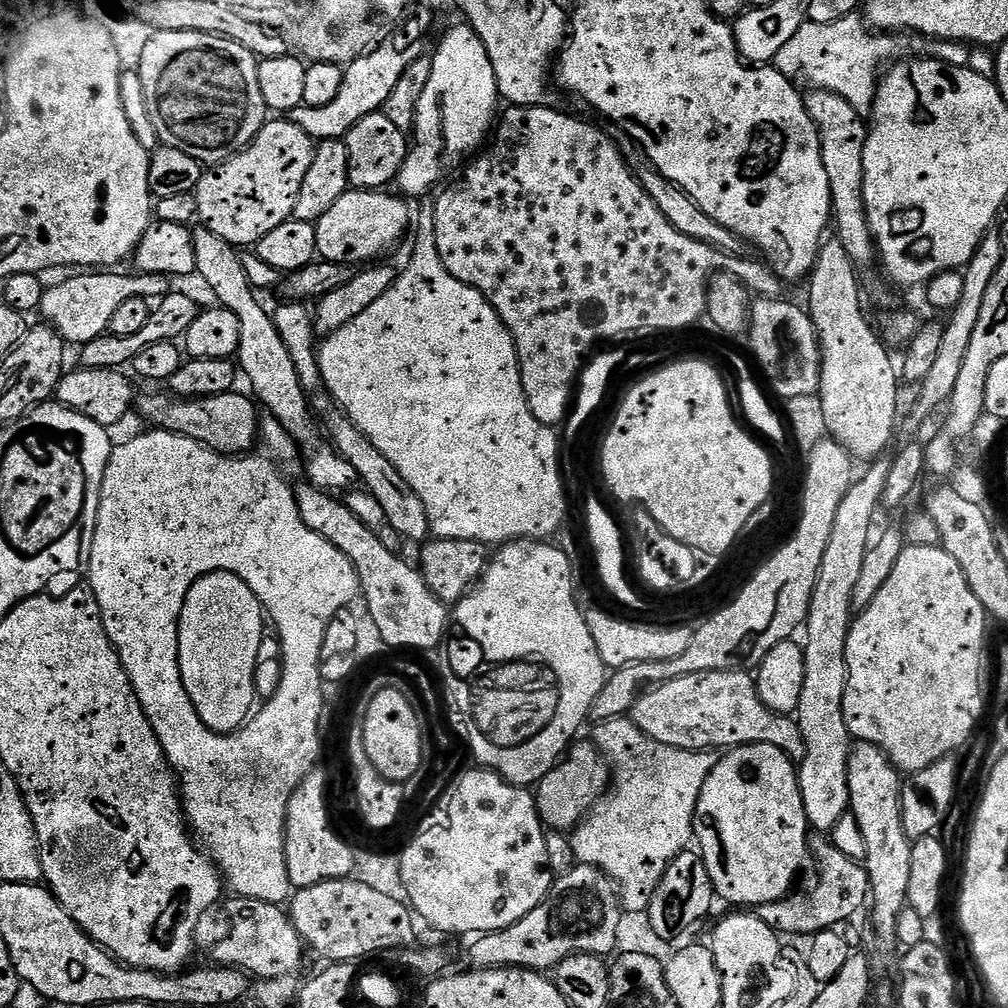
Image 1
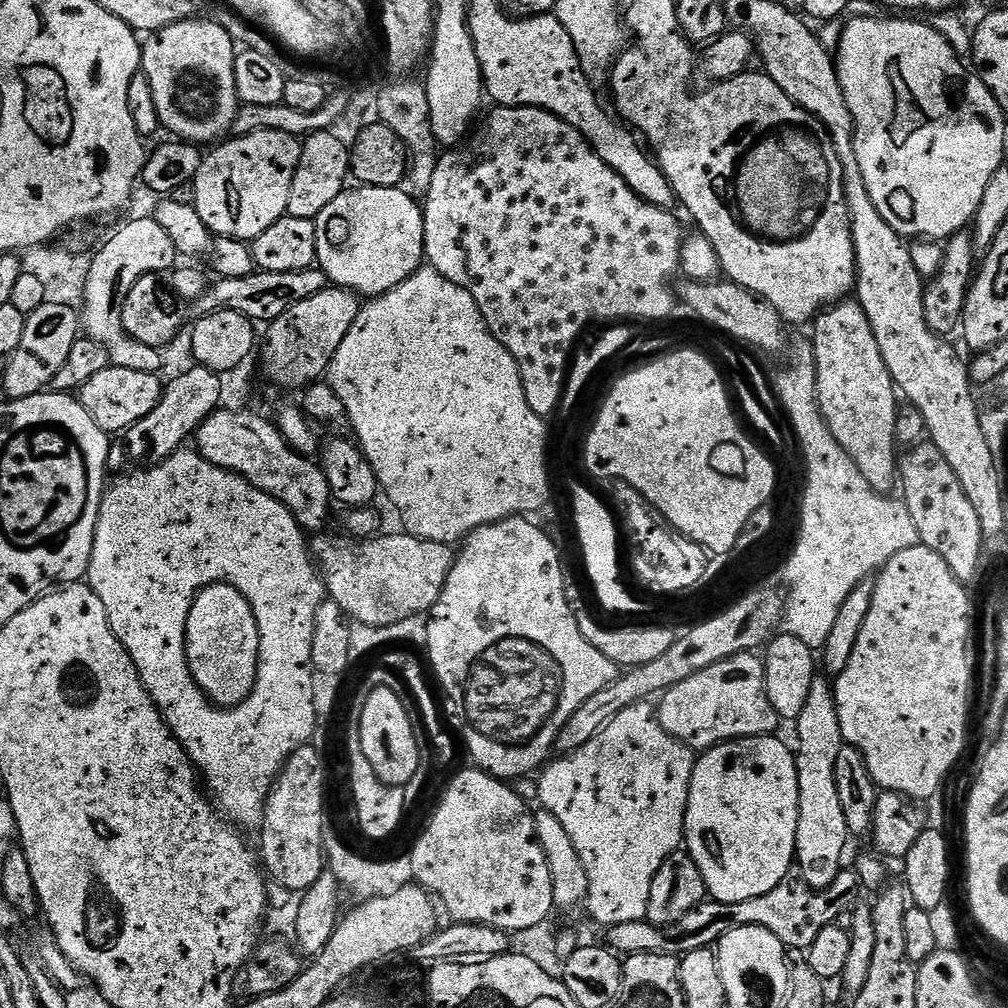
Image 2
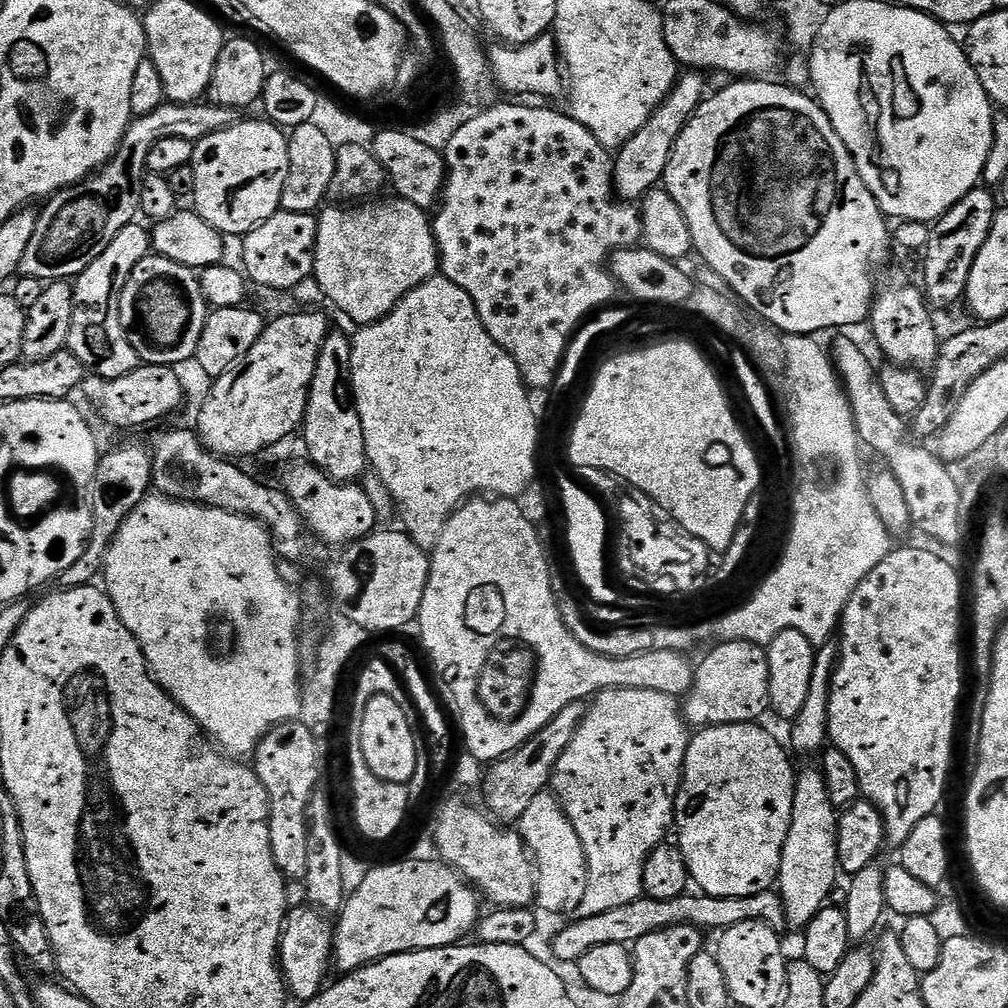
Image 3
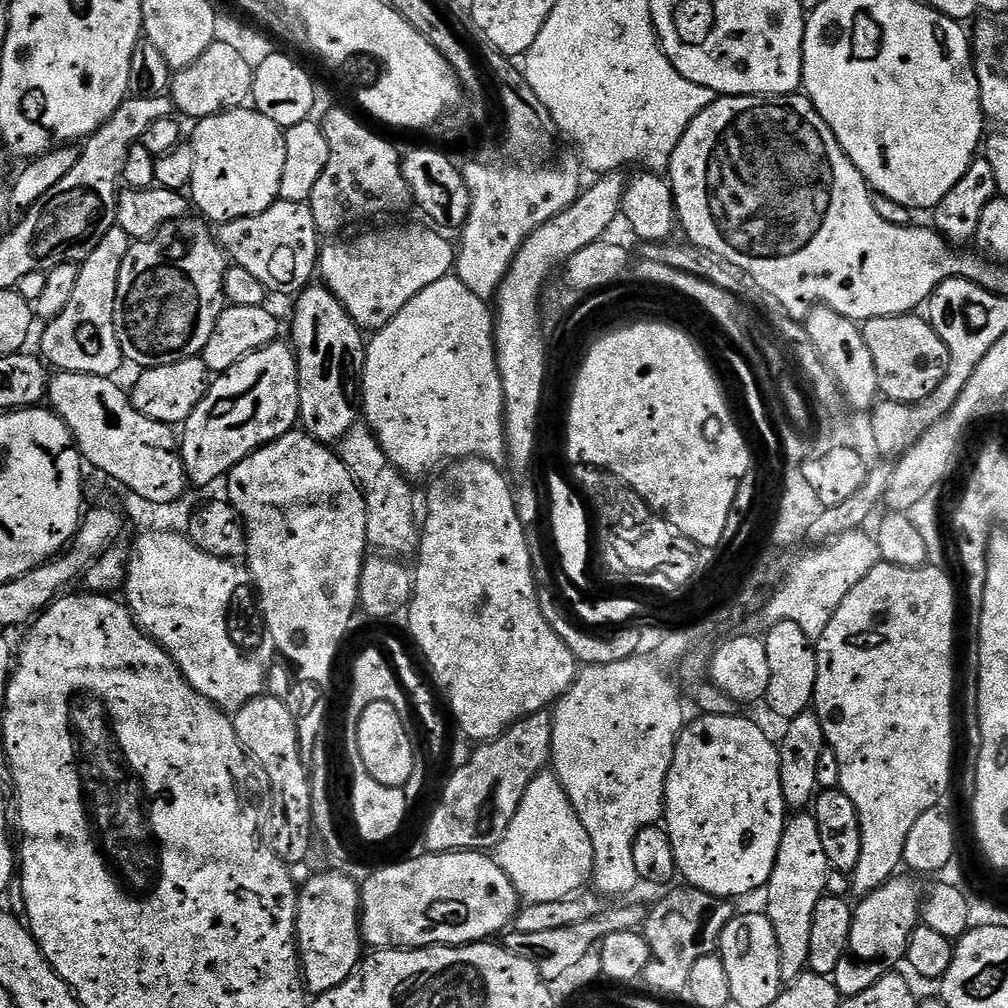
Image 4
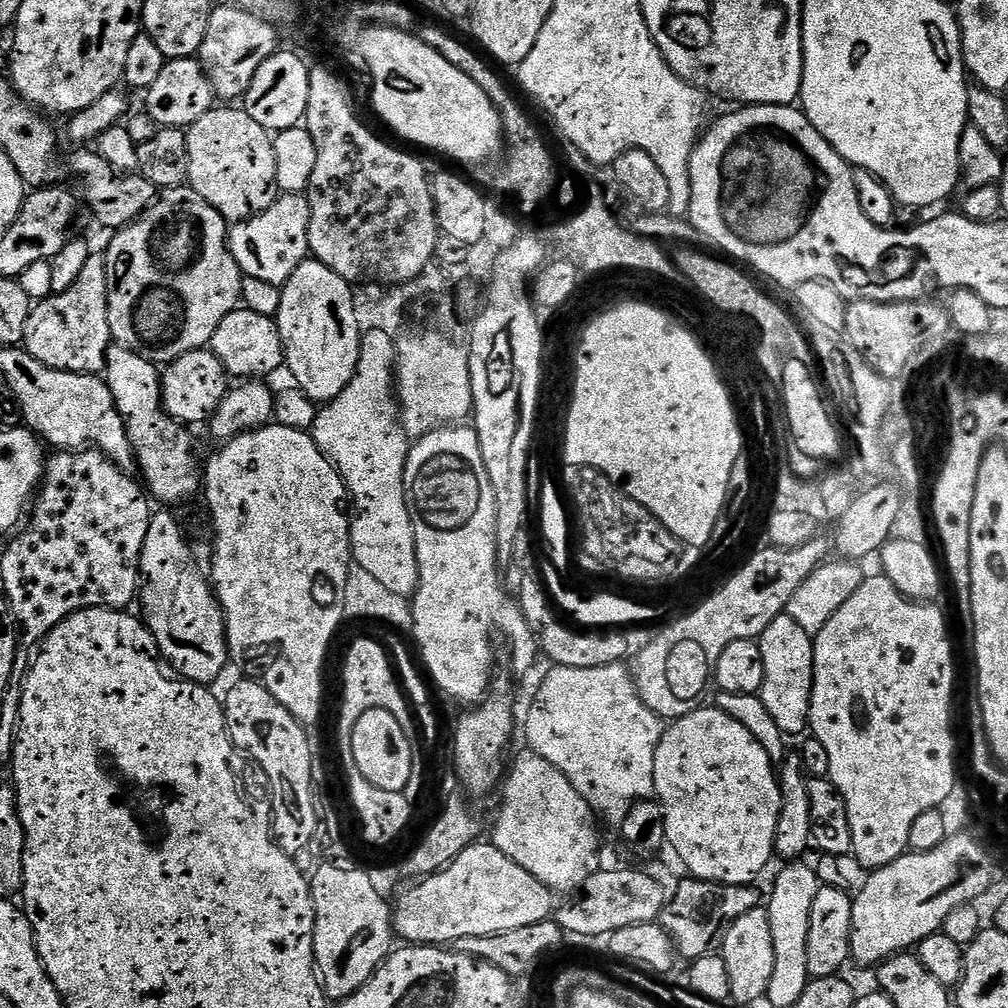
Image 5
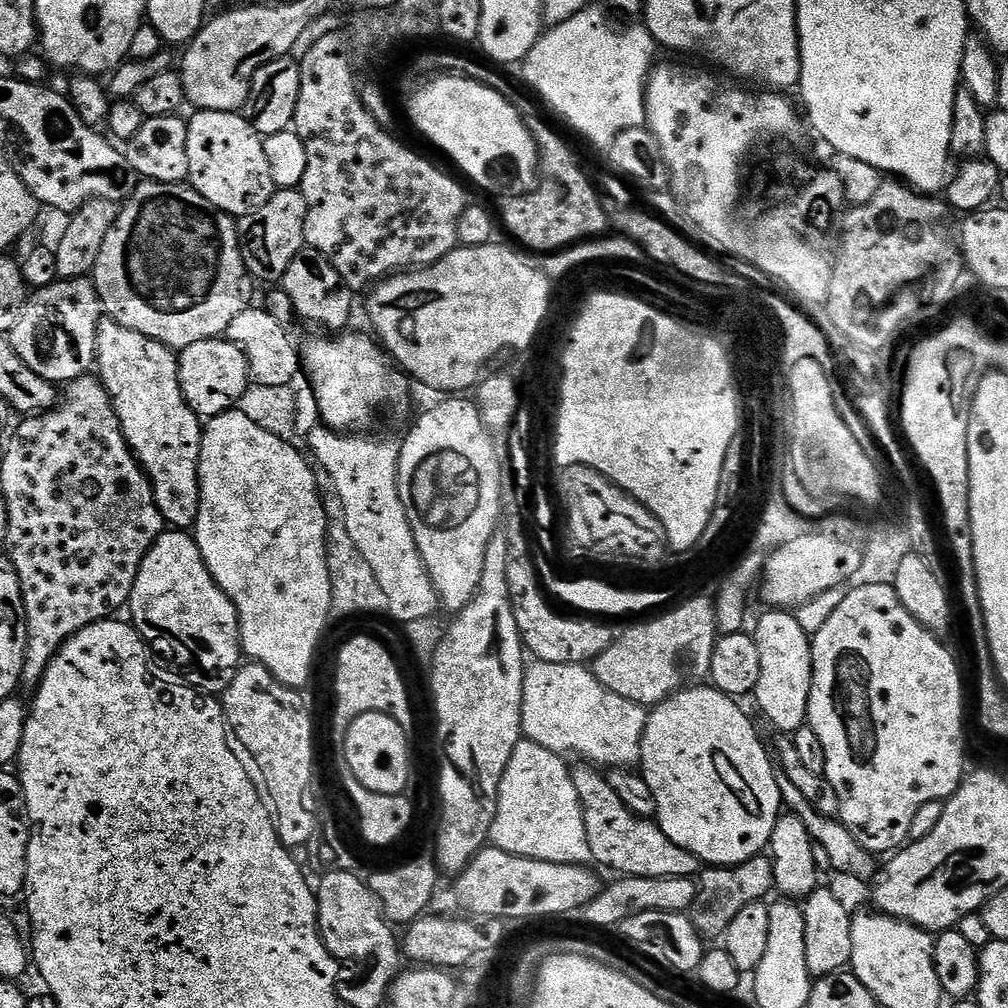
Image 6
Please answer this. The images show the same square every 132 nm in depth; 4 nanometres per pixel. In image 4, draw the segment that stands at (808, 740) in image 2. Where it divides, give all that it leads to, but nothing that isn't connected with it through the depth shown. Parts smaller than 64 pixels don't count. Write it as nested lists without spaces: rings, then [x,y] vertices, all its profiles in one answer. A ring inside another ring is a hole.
[[[811,811],[793,815],[785,823],[778,858],[766,885],[768,908],[766,914],[774,926],[780,951],[780,969],[785,982],[797,980],[808,968],[810,954],[810,926],[814,922],[814,910],[826,894],[830,865],[826,850],[822,850],[822,838],[818,835],[818,822]]]

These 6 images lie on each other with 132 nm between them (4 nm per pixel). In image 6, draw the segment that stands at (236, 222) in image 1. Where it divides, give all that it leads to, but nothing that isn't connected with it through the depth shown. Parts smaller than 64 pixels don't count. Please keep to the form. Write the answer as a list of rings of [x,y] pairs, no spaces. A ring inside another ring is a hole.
[[[201,112],[188,120],[188,167],[187,183],[202,194],[206,202],[210,202],[218,210],[227,212],[233,218],[248,216],[254,210],[266,206],[270,198],[278,190],[274,178],[270,178],[270,165],[266,163],[264,141],[259,132],[243,115],[234,112]]]

